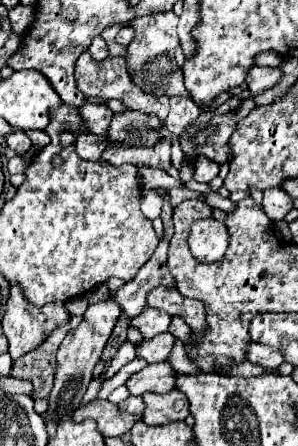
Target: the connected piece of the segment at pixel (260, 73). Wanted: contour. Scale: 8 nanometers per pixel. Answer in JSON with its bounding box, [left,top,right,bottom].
[246,65,282,99]

